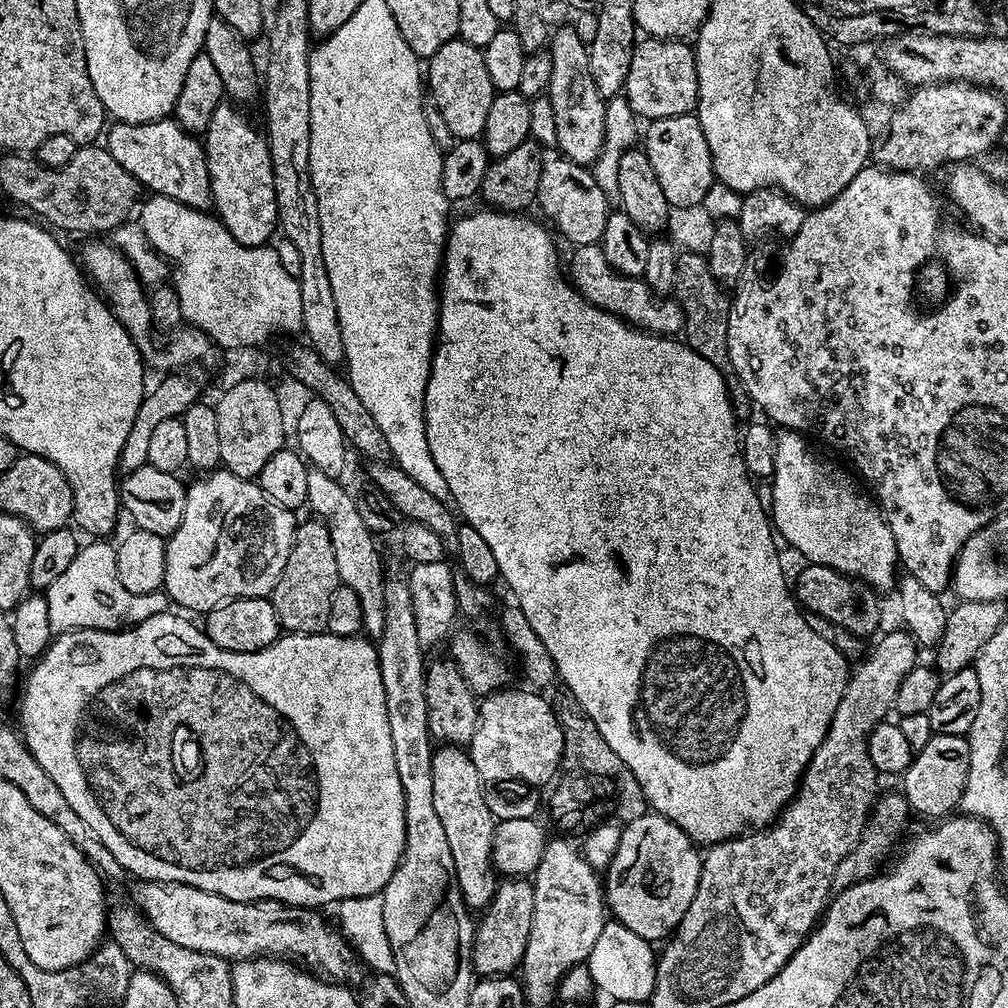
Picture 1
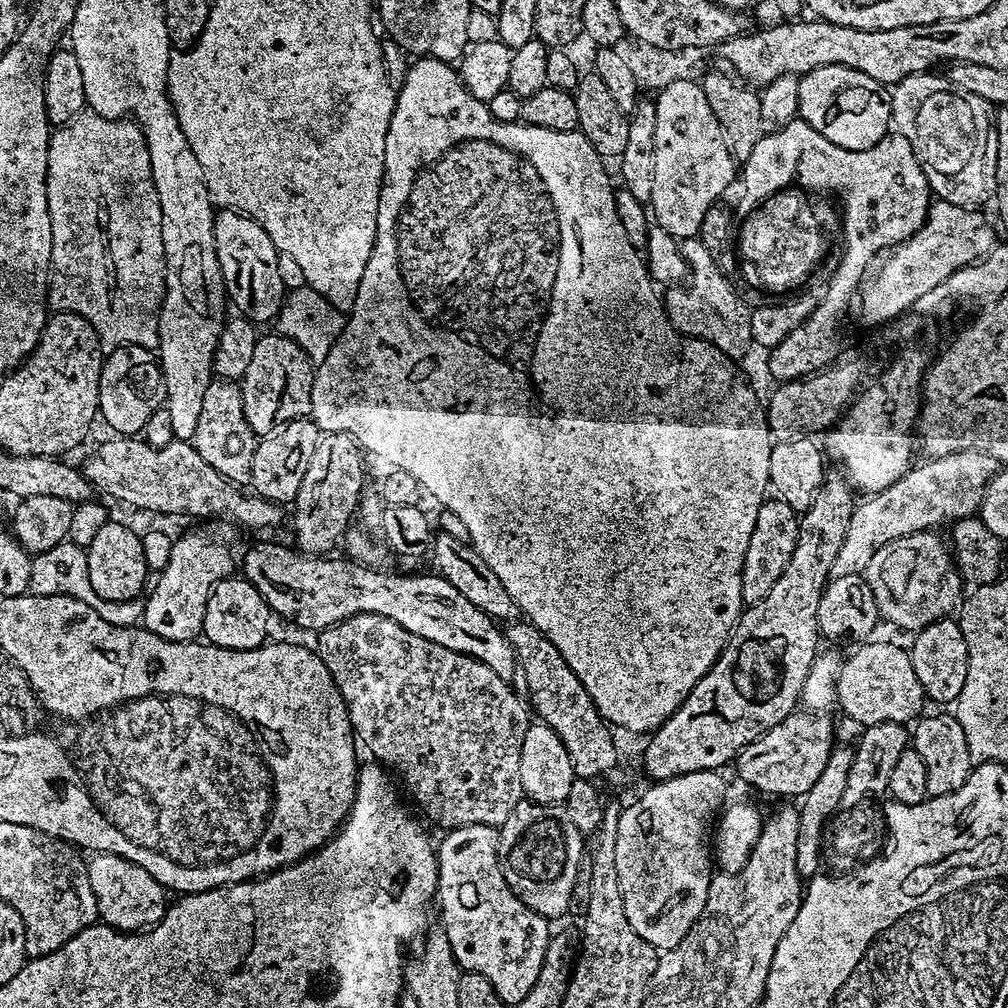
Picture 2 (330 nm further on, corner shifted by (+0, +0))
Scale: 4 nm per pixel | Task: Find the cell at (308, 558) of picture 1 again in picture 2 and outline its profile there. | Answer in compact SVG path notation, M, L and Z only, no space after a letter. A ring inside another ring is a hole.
M325 432L320 435L318 446L314 446L314 454L310 458L310 467L302 477L302 486L298 486L291 509L292 528L296 531L294 544L301 553L323 557L331 553L328 551L335 544L337 547L343 541L344 533L357 515L360 498L366 492L364 459L365 453L350 434Z

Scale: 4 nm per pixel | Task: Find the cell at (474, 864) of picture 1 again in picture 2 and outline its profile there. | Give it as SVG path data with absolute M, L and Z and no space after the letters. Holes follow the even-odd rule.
M462 826L443 833L444 841L439 841L436 861L440 867L435 903L440 904L439 927L446 934L454 950L456 963L465 972L482 974L494 986L498 998L506 1006L522 1002L538 982L546 957L550 937L549 921L534 910L530 910L510 890L500 869L498 842L500 833L490 826Z

